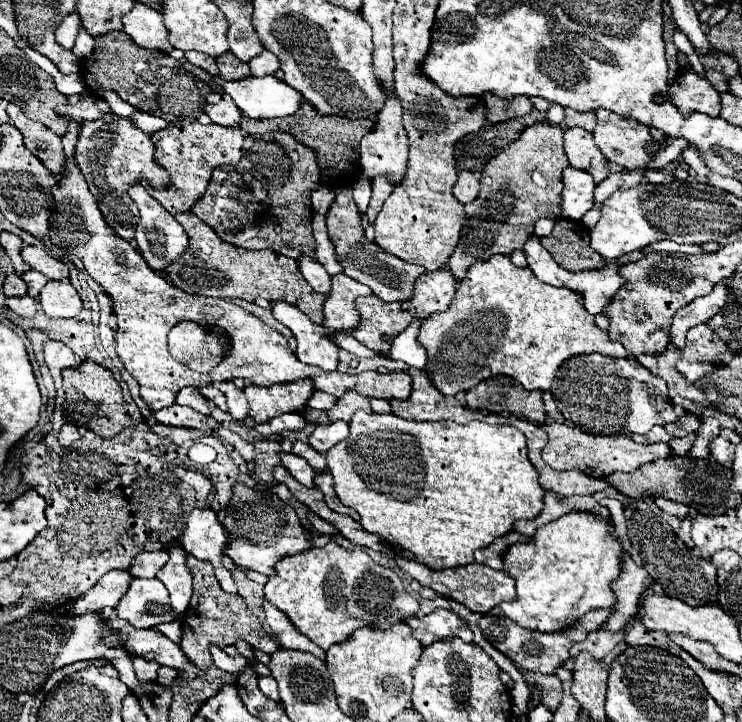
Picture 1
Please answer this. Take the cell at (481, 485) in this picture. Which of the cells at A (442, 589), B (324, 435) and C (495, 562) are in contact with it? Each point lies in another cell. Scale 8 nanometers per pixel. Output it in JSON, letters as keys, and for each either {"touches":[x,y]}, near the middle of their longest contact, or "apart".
{"A":{"touches":[439,569]},"B":{"touches":[341,439]},"C":{"touches":[488,544]}}

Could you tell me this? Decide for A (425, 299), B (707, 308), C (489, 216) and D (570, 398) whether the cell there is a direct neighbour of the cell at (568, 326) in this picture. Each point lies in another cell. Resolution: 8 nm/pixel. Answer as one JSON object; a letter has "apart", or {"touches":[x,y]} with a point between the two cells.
{"A":{"touches":[441,311]},"B":"apart","C":{"touches":[480,262]},"D":{"touches":[583,353]}}

